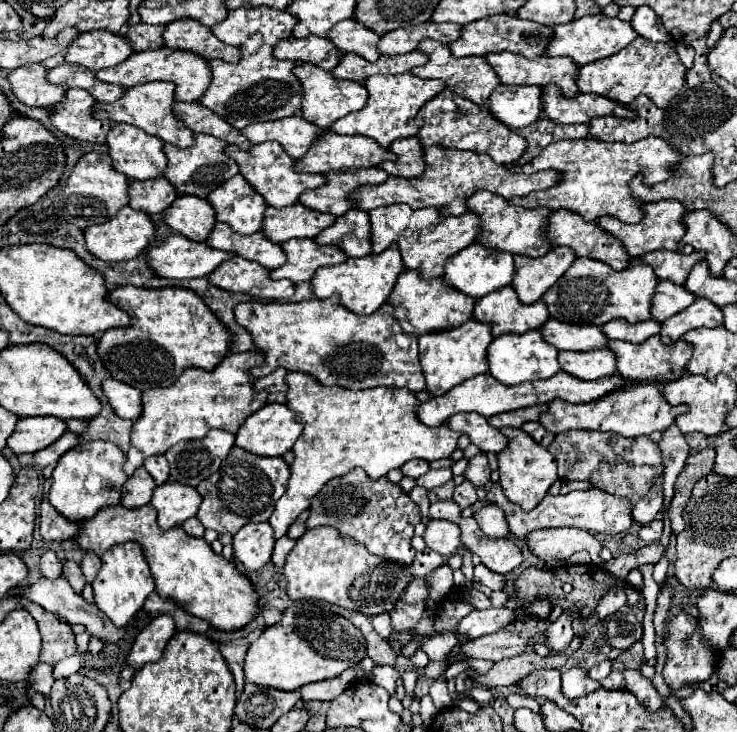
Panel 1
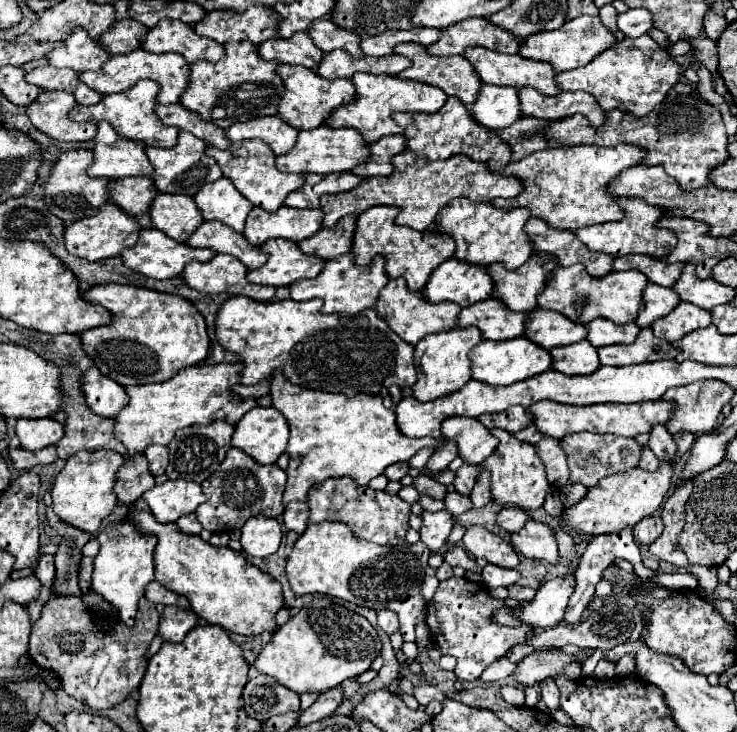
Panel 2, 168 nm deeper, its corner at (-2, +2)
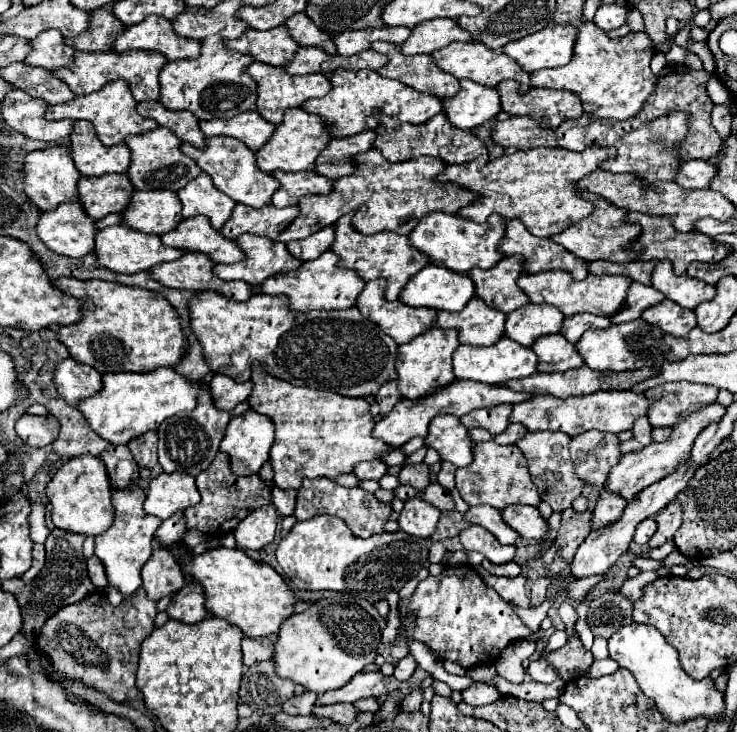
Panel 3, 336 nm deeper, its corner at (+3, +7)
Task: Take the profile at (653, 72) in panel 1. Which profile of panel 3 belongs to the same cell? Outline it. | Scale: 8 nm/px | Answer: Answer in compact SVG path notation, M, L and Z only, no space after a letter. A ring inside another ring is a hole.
M581 23L581 31L577 37L577 45L575 45L575 55L571 59L569 65L565 67L555 67L555 69L541 69L537 73L531 75L531 85L533 87L549 87L549 89L569 89L573 93L577 93L583 101L583 109L585 113L591 113L595 119L615 119L615 121L625 121L635 117L643 103L647 101L647 97L655 91L657 85L657 77L651 73L651 59L653 59L655 51L653 51L653 43L645 33L627 33L621 39L611 39L605 35L605 31L601 31L595 23Z

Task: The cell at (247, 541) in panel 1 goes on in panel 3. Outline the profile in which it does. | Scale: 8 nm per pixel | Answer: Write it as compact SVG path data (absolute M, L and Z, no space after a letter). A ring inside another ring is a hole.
M273 505L261 507L251 511L233 531L237 545L241 549L263 549L269 545L275 537L275 527L277 527L277 511Z

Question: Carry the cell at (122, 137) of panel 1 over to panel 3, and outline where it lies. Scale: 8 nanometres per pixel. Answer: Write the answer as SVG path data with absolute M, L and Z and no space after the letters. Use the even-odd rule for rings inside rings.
M75 121L73 133L71 133L71 153L73 153L75 167L85 177L97 177L97 175L105 175L105 173L127 173L129 163L131 163L131 151L129 151L129 147L125 147L125 143L105 147L97 139L97 133L93 131L93 123L85 123L85 121Z

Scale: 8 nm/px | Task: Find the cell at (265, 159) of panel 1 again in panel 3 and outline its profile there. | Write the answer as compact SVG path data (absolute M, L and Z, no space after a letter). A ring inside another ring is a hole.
M209 137L205 149L199 149L199 147L193 147L189 143L183 143L181 151L185 155L189 155L191 159L195 159L197 165L207 175L211 175L215 187L219 191L227 193L235 203L243 203L243 205L261 209L261 207L271 203L271 197L279 187L277 179L271 173L265 173L265 171L261 171L257 167L255 151L245 147L245 143L241 143L239 139L233 139L233 137Z

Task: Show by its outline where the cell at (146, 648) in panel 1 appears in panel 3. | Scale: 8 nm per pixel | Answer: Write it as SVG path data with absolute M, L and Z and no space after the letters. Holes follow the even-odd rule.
M197 583L185 585L177 595L173 595L171 603L167 605L169 619L181 621L181 623L199 623L207 617L203 599L203 589Z

